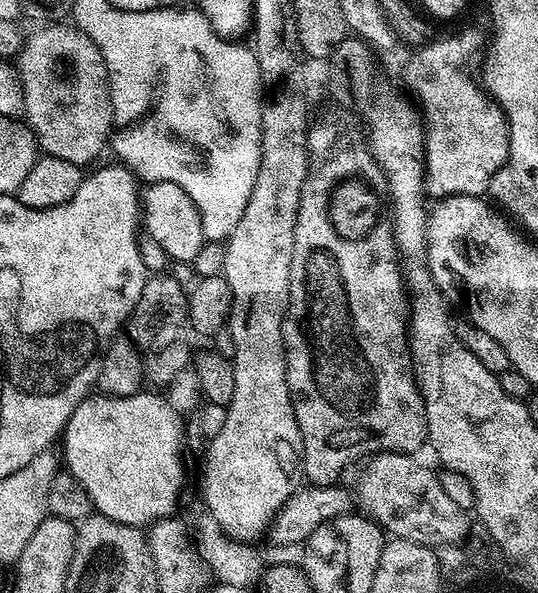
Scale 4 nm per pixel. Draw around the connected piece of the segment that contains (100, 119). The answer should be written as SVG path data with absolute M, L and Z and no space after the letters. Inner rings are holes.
M49 22L35 30L37 32L33 36L25 39L18 57L18 71L26 94L23 119L36 135L36 143L43 155L88 166L91 160L99 158L103 148L109 147L114 131L106 62L96 43L71 23Z

